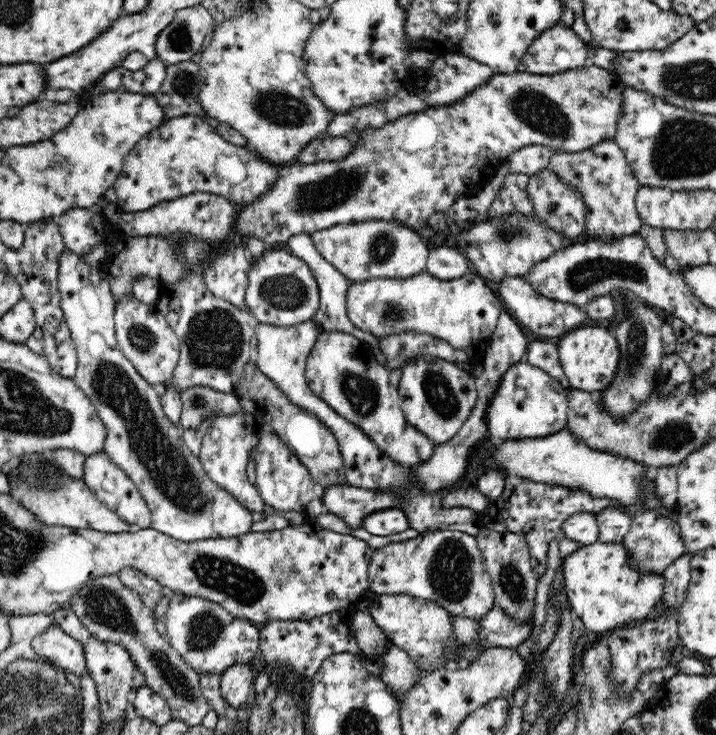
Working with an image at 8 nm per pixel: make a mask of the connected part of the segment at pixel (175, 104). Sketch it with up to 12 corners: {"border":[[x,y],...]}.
{"border":[[199,64],[169,65],[154,95],[164,122],[206,118],[197,97]]}

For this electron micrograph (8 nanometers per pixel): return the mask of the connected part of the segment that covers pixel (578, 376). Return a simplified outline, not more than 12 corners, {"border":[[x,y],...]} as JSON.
{"border":[[589,323],[558,354],[570,388],[606,389],[620,358],[614,334]]}

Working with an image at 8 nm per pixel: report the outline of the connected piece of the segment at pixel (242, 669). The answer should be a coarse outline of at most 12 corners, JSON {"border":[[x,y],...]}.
{"border":[[259,664],[221,674],[222,698],[232,708],[251,700]]}

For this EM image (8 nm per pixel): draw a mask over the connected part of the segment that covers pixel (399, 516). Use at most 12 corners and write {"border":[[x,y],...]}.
{"border":[[396,507],[362,518],[361,528],[390,536],[409,528],[406,513]]}

